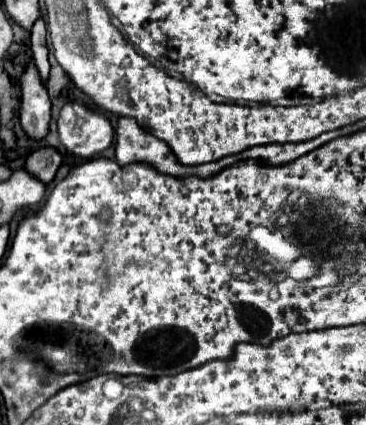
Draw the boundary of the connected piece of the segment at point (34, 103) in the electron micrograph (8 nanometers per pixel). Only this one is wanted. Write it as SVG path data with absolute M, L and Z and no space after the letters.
M33 60L21 74L21 126L33 140L45 138L51 120L51 100L47 86Z

